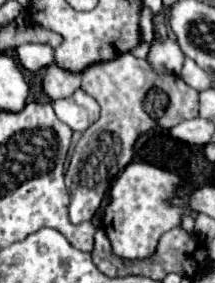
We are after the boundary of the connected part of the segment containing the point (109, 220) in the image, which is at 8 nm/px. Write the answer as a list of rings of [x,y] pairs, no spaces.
[[[131,162],[111,186],[111,202],[103,216],[105,232],[111,240],[115,254],[121,258],[149,258],[155,252],[155,246],[167,230],[179,226],[179,216],[191,214],[195,218],[197,212],[189,208],[171,208],[167,206],[167,198],[175,196],[175,186],[181,184],[181,176],[175,172],[161,170],[146,162]]]

